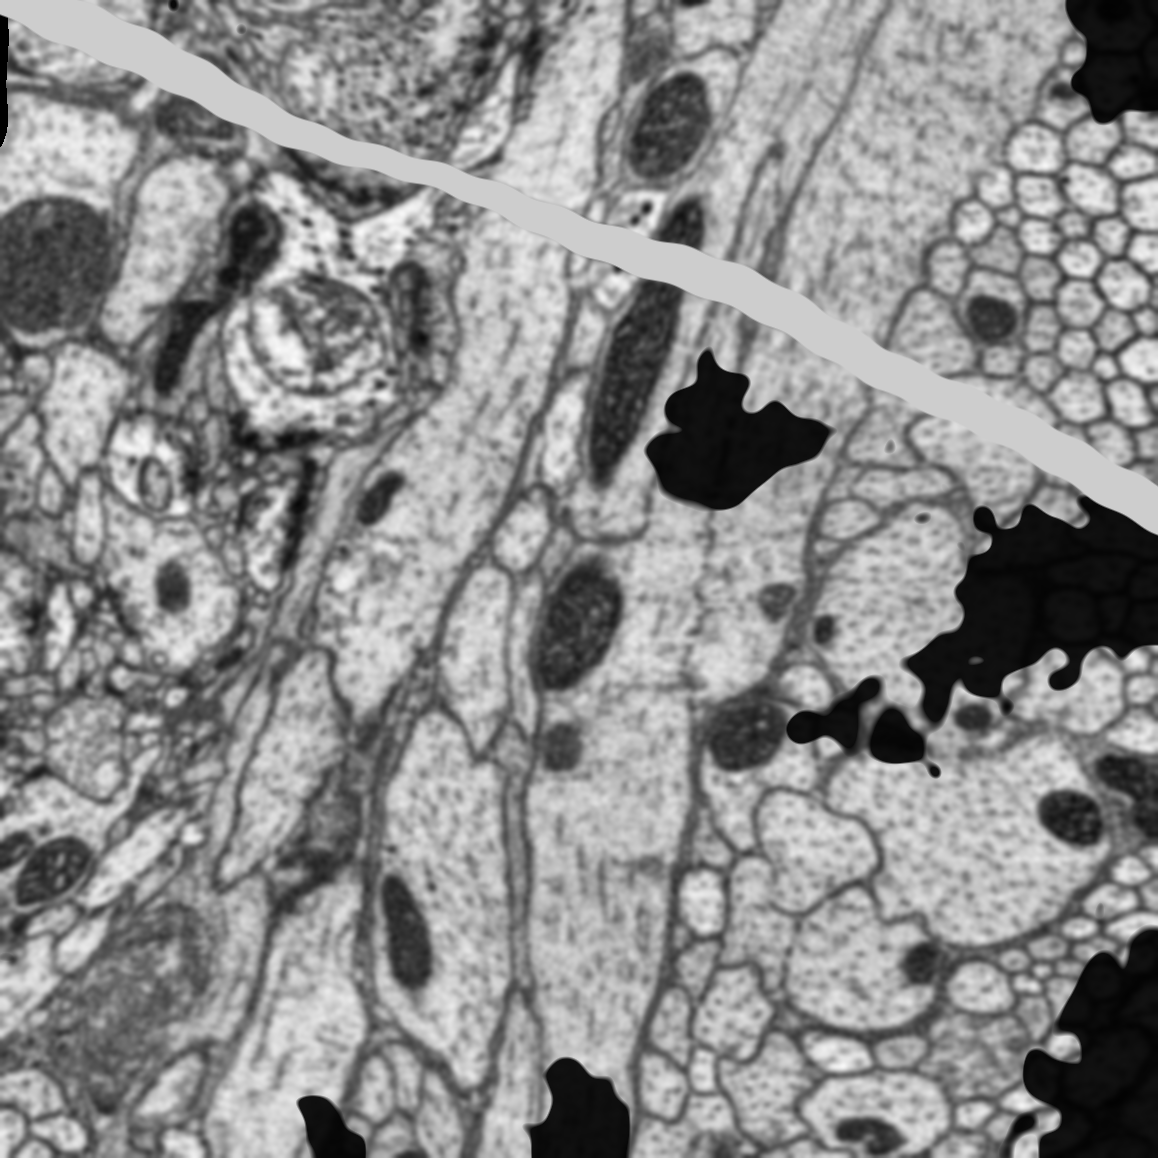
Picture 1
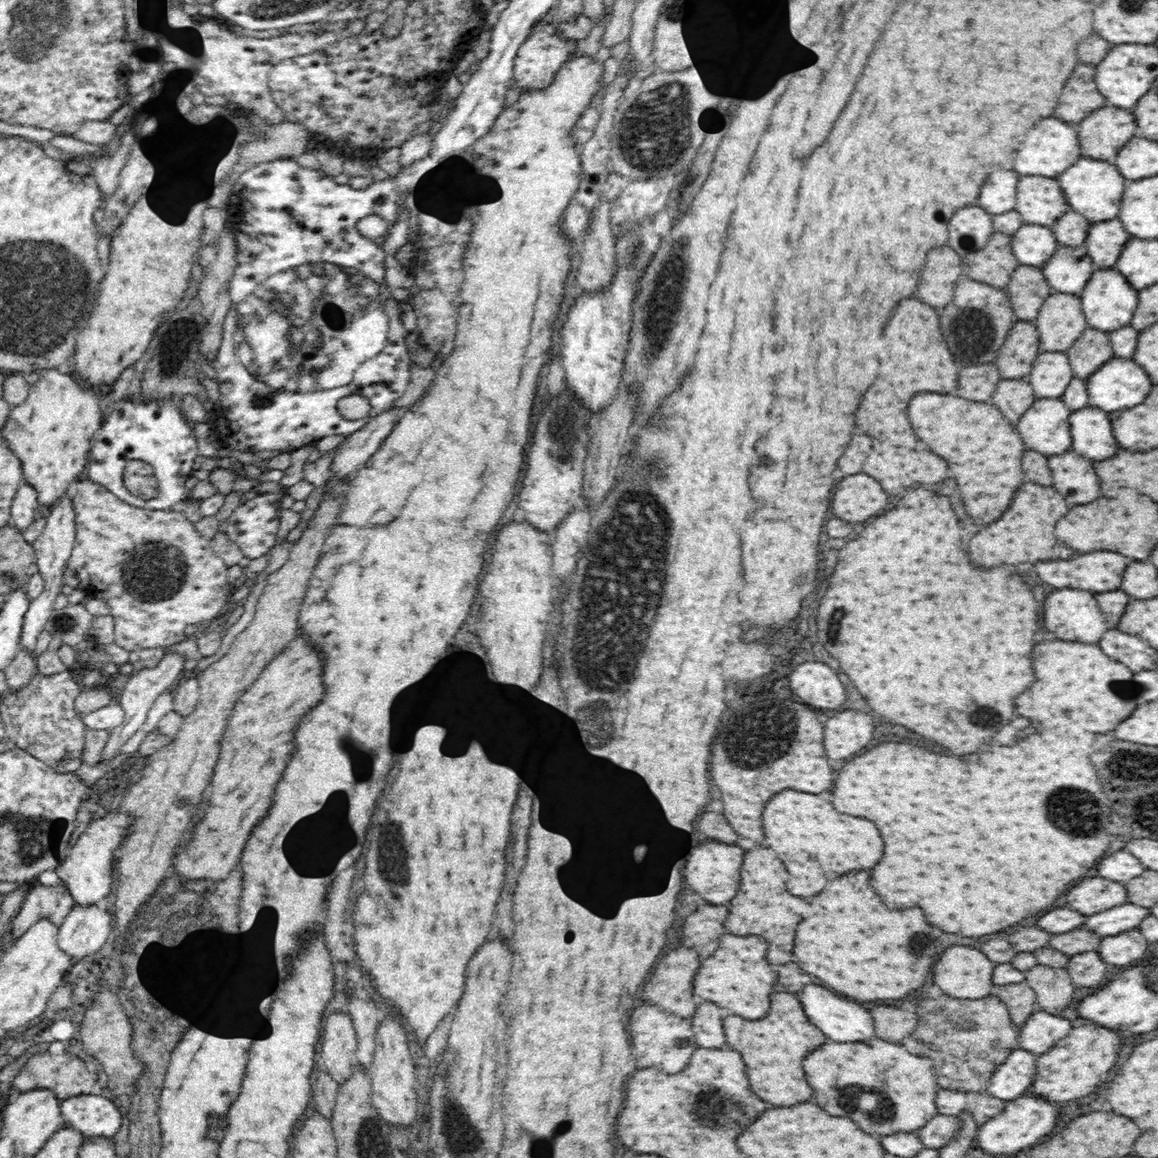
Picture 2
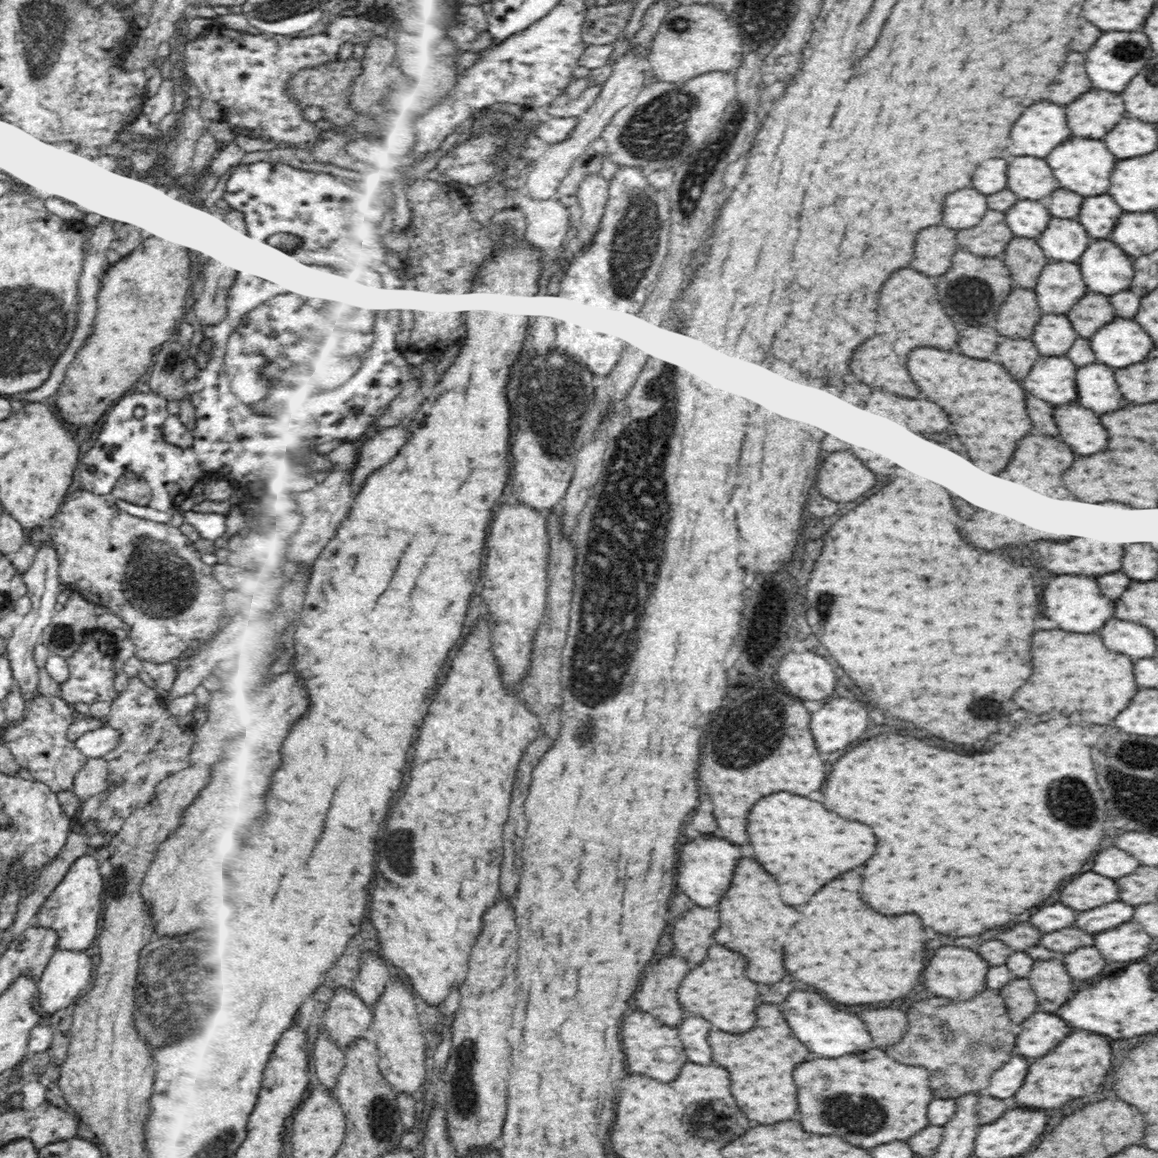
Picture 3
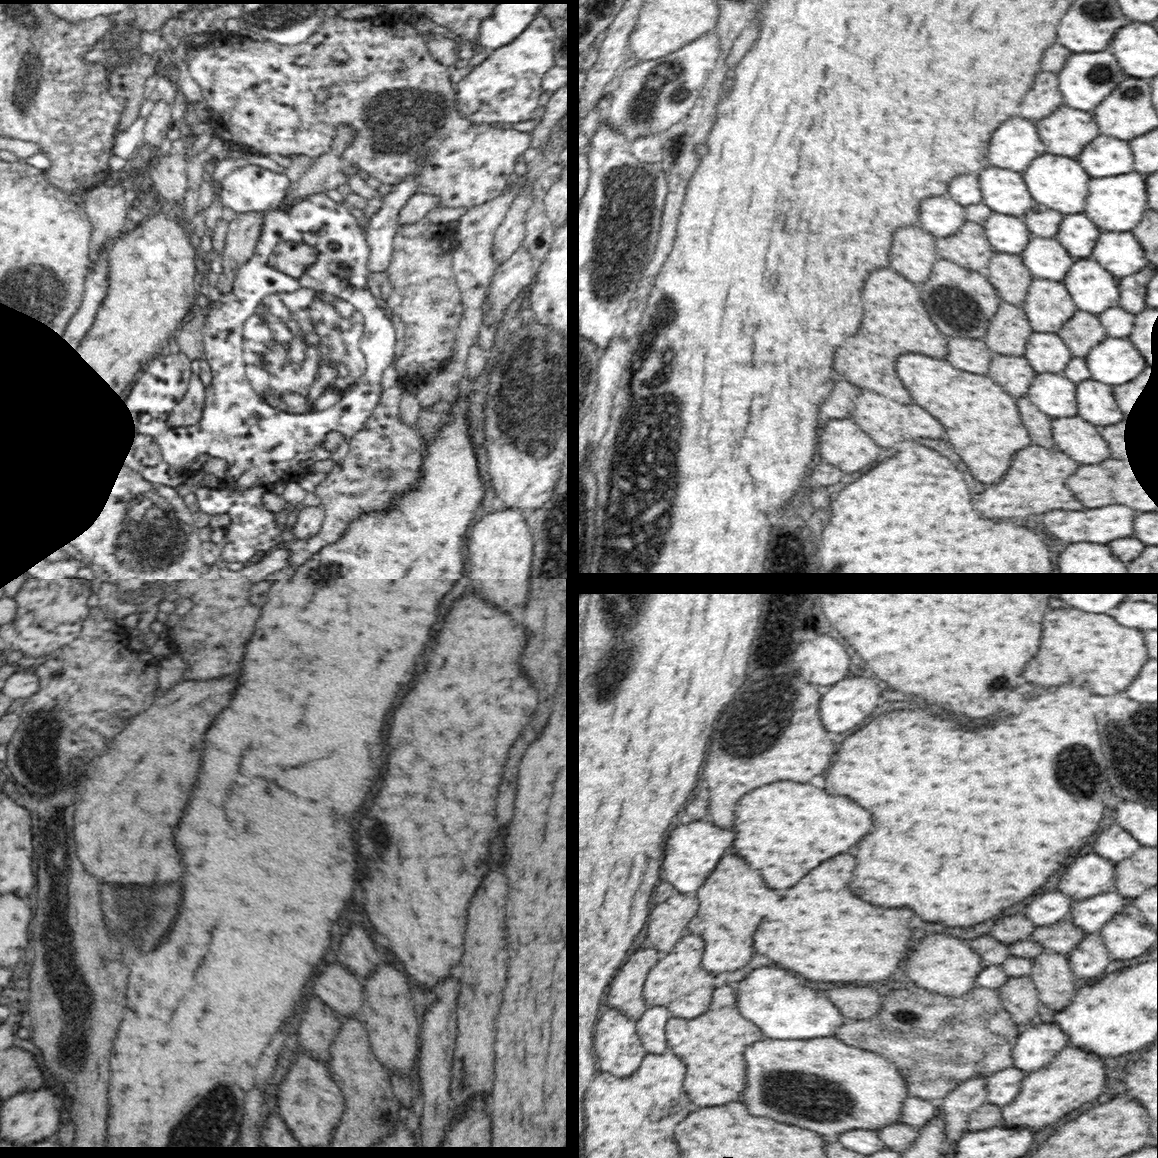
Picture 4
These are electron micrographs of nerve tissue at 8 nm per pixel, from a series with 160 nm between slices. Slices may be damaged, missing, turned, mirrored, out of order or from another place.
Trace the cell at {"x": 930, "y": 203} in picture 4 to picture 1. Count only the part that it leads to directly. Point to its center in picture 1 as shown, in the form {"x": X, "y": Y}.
{"x": 971, "y": 225}

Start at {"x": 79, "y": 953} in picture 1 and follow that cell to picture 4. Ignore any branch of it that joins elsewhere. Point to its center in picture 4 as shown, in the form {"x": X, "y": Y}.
{"x": 7, "y": 941}

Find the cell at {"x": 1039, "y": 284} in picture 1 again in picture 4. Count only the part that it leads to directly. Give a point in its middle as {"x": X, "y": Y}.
{"x": 1009, "y": 274}

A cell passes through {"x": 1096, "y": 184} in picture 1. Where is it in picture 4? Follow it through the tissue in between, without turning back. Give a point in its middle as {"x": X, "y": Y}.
{"x": 1058, "y": 182}

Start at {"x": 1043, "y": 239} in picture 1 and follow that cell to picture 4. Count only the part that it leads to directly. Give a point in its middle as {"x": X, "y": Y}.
{"x": 1006, "y": 233}

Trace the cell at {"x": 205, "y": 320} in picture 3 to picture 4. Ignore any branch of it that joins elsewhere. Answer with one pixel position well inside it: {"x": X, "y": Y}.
{"x": 243, "y": 233}

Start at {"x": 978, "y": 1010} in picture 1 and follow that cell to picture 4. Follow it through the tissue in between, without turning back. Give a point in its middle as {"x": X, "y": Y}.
{"x": 949, "y": 968}

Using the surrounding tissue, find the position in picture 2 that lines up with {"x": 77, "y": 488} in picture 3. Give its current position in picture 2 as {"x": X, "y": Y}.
{"x": 84, "y": 474}

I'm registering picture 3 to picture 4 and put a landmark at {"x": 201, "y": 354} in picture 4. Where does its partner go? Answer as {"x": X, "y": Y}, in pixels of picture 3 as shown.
{"x": 181, "y": 381}

